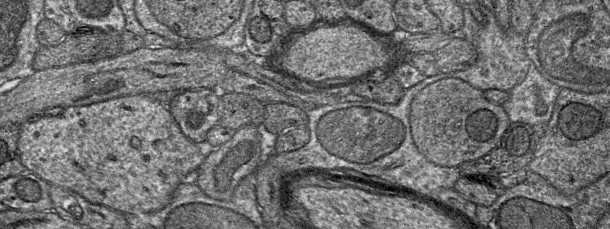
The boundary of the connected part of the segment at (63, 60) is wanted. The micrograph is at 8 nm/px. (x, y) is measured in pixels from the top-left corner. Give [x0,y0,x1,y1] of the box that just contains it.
[33,29,122,71]

